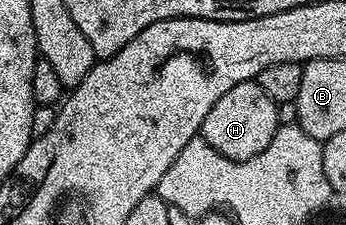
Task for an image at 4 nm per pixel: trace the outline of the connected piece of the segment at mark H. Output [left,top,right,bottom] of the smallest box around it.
[200,81,279,161]

